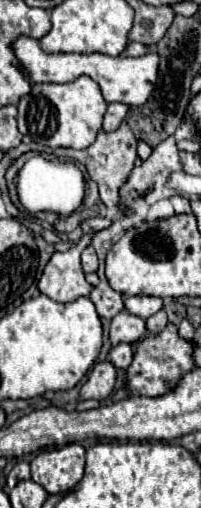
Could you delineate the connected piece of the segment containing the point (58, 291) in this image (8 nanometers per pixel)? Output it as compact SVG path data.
M91 229L84 234L78 245L64 253L54 253L52 259L48 261L40 281L38 289L52 297L54 301L66 303L66 301L76 301L78 297L90 295L92 285L84 279L84 271L81 265L81 253L86 245L90 245L96 232Z

